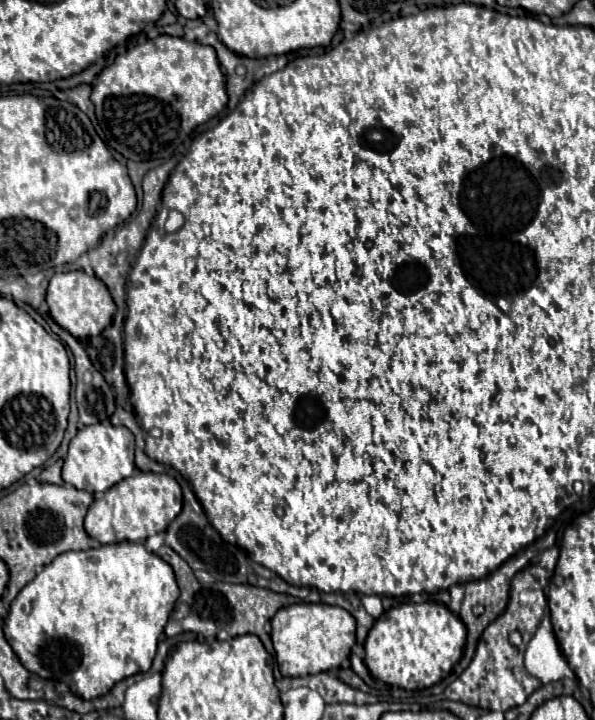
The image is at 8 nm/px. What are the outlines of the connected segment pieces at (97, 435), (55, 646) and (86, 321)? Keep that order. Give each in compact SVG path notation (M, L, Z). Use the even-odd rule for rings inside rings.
M87 425L69 443L69 453L63 465L63 481L75 489L85 489L89 493L105 493L109 487L127 479L135 471L133 463L133 433L127 427L113 425Z
M121 541L121 543L111 543L111 545L101 545L99 549L87 549L87 551L67 551L67 553L61 553L57 555L49 565L43 567L41 573L37 573L37 577L27 583L19 595L15 597L15 601L11 603L11 609L9 609L9 619L5 619L5 639L9 641L9 645L13 647L13 651L17 653L17 657L21 659L23 667L43 679L59 679L63 681L79 699L95 699L95 697L103 697L107 691L111 691L111 687L115 683L119 683L123 677L133 675L133 673L145 673L149 671L151 667L151 661L157 653L157 643L159 643L159 637L173 613L173 607L175 607L175 601L179 597L179 587L177 587L177 581L175 581L175 575L173 575L173 569L169 567L167 561L163 561L161 557L157 557L155 553L149 553L145 549L143 543L133 543L133 541Z
M83 271L55 273L49 281L47 305L49 305L49 313L55 319L55 323L67 329L75 339L97 337L105 327L111 325L111 319L115 313L115 303L105 283L101 283L101 279L97 277L89 277Z

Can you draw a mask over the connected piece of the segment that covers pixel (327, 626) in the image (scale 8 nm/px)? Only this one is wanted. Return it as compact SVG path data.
M299 603L283 607L271 619L271 627L277 665L283 677L305 677L323 671L337 671L355 645L355 619L351 613L325 603Z

